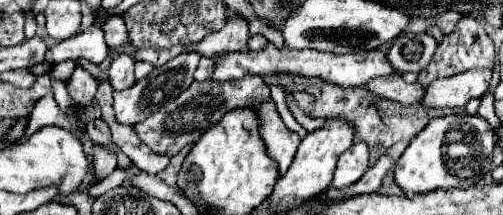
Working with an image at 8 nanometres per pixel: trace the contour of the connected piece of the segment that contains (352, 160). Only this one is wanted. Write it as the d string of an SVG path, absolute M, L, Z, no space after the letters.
M355 141L345 153L341 153L333 177L333 187L349 187L359 181L361 175L369 169L369 147L365 141Z

